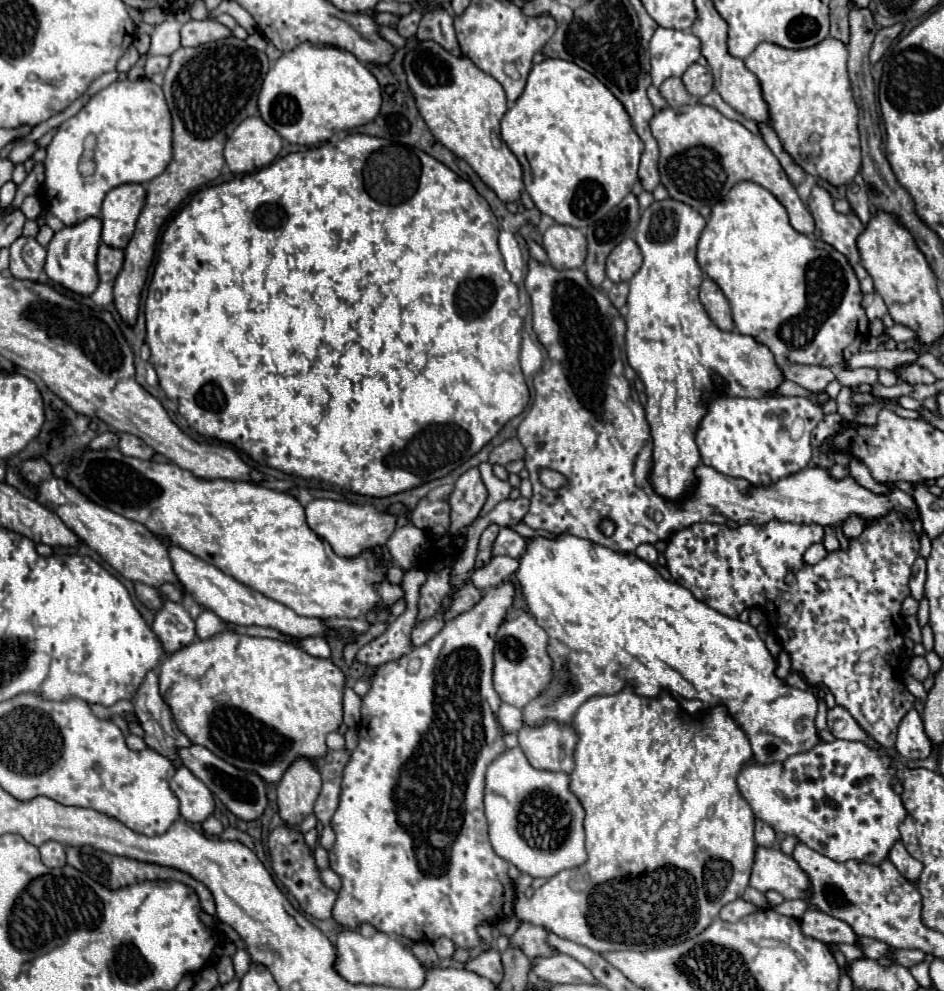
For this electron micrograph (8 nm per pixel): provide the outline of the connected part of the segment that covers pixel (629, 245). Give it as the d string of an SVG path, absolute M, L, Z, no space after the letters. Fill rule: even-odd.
M627 238L621 244L613 248L613 252L607 258L607 278L611 282L627 282L633 278L633 274L639 270L643 262L641 250L635 244L635 240Z

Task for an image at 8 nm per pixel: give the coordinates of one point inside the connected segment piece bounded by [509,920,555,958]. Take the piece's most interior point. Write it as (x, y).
(531, 939)

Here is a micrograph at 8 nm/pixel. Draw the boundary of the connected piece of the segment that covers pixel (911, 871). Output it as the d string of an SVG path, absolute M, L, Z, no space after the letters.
M895 842L895 846L889 852L889 860L895 864L895 868L911 882L915 882L923 870L923 864L919 860L915 860L901 842Z

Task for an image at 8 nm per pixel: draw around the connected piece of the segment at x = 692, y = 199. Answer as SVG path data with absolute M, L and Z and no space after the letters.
M703 104L657 110L649 126L659 142L659 176L669 198L699 210L701 206L713 206L717 200L723 200L733 184L751 180L767 188L785 206L791 226L797 232L813 234L815 224L811 212L797 196L789 176L759 134L749 132L743 124L725 118L719 110Z

